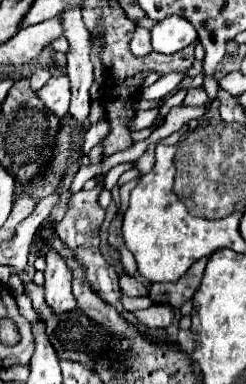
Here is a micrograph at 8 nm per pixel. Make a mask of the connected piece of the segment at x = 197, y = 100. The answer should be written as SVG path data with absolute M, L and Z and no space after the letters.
M189 88L185 100L183 100L183 106L207 106L207 94L201 88Z

